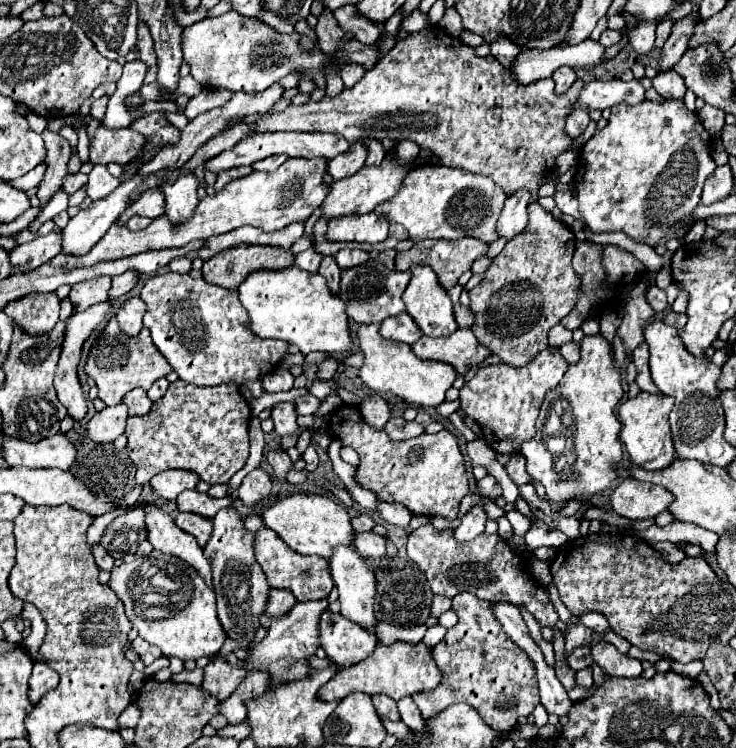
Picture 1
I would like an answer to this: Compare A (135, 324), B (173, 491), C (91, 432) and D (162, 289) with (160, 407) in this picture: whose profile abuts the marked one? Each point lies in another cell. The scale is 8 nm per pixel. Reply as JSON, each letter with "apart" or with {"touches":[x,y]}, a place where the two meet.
{"A":"apart","B":{"touches":[176,468]},"C":{"touches":[125,425]},"D":{"touches":[209,386]}}

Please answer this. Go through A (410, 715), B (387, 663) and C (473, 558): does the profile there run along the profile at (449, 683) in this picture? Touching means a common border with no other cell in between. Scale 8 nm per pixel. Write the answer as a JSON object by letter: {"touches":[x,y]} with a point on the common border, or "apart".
{"A":{"touches":[417,708]},"B":{"touches":[439,672]},"C":{"touches":[473,594]}}

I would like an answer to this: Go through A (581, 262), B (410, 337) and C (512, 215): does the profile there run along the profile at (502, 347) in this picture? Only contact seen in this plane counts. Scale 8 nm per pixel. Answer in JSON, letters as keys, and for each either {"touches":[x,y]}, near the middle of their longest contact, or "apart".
{"A":{"touches":[573,266]},"B":"apart","C":{"touches":[525,225]}}

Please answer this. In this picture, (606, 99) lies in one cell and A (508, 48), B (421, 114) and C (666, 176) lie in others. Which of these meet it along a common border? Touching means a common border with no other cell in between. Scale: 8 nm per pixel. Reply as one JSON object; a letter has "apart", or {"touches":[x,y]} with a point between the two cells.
{"A":"apart","B":{"touches":[578,96]},"C":{"touches":[628,104]}}

